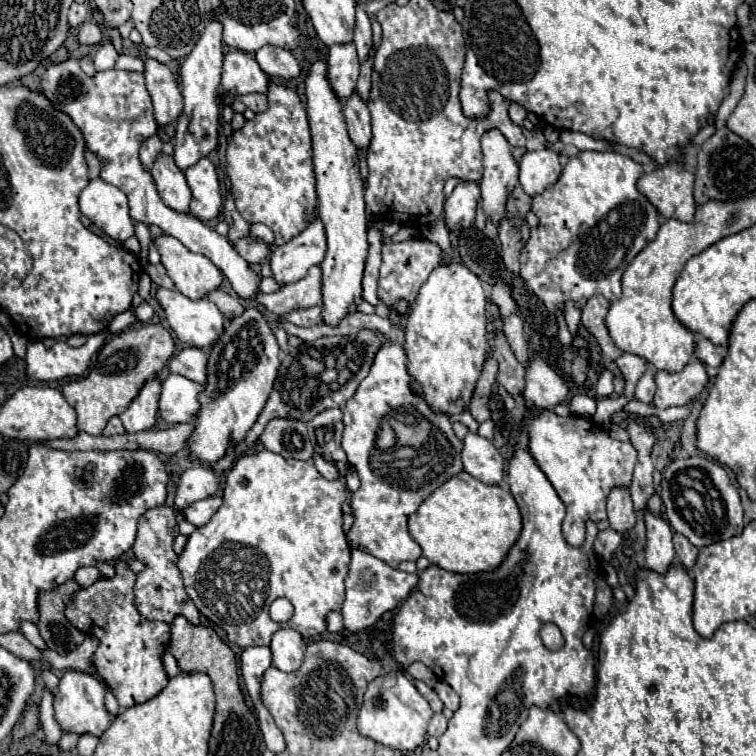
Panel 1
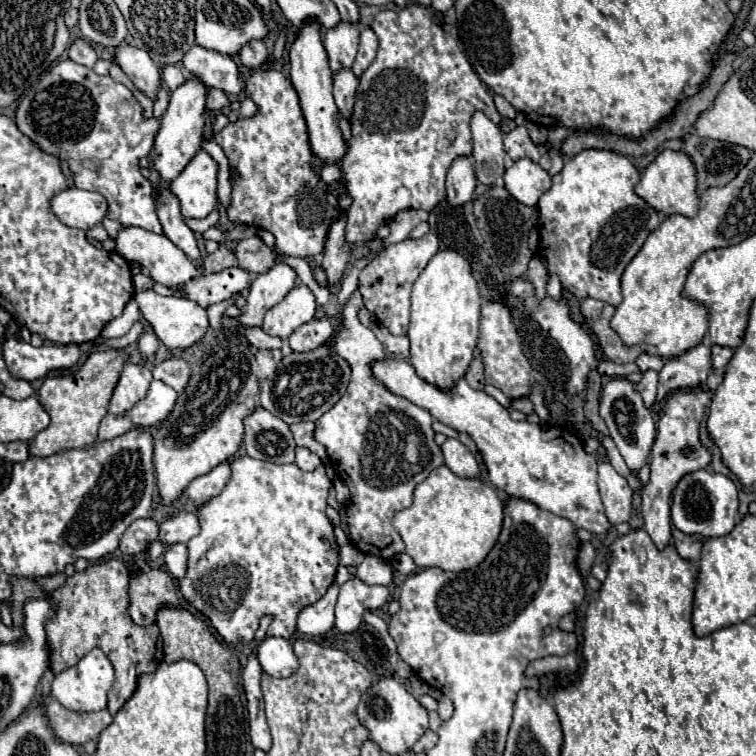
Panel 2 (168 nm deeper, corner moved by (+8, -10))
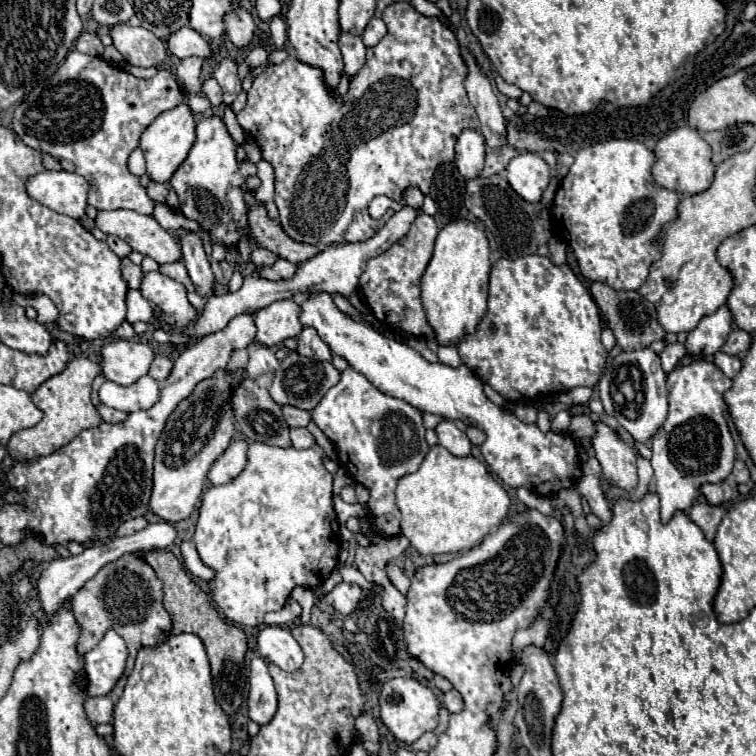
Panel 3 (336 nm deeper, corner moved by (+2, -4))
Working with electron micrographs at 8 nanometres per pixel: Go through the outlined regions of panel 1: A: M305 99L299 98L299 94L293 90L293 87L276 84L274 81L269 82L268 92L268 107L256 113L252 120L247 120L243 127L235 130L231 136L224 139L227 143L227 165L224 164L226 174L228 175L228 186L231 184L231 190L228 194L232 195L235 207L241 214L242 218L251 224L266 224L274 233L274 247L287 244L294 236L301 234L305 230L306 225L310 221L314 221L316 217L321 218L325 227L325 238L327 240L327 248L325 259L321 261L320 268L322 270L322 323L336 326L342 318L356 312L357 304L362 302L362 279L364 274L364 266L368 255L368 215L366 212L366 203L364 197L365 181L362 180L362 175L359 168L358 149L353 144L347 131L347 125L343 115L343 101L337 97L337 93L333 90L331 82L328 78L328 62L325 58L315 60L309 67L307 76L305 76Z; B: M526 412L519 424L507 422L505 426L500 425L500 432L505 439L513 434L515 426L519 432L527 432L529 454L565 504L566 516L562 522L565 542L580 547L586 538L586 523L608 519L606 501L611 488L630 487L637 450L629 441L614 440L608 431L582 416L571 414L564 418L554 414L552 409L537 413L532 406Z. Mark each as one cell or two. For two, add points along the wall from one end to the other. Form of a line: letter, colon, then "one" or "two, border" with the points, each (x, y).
A: two, border (304, 100), (311, 136), (318, 216)
B: one

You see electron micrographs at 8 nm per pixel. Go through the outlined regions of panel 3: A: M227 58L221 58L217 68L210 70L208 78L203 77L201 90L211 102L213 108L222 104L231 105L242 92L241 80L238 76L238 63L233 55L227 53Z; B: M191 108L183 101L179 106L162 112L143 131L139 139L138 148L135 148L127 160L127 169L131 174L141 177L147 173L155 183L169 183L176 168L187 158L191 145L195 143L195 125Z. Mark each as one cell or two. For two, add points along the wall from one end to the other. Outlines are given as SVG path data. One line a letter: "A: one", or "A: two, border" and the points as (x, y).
A: two, border (210, 72), (221, 88), (222, 100)
B: two, border (139, 147), (142, 152), (146, 172)

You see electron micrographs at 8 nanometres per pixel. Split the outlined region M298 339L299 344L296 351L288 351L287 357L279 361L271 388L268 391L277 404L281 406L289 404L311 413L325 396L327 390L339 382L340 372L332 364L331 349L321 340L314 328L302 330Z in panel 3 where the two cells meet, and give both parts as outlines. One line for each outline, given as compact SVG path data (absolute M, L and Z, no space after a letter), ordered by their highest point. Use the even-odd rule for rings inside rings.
M305 328L298 337L299 344L296 352L301 356L320 361L332 362L331 349L321 340L314 328Z
M288 351L287 357L279 361L274 375L271 388L268 390L271 398L281 406L289 404L307 410L309 413L319 404L327 390L339 382L340 378L340 372L335 369L332 362L314 360L301 356L296 351Z

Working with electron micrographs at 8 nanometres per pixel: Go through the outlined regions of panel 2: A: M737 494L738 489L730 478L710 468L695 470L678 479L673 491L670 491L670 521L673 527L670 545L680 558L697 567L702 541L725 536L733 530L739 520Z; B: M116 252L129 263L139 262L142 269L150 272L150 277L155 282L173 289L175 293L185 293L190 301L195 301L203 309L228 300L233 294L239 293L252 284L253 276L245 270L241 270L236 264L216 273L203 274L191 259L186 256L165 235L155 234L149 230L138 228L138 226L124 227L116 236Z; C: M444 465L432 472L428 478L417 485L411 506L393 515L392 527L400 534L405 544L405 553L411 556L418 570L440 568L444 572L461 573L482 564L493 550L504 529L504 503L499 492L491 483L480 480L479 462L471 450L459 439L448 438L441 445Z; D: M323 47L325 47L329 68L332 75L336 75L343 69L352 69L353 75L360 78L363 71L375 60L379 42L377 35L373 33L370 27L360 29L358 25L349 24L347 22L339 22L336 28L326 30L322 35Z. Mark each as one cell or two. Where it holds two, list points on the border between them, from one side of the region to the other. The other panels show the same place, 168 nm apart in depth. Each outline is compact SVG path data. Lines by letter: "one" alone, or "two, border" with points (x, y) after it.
A: two, border (673, 528), (678, 529), (686, 536), (696, 537), (701, 541)
B: two, border (202, 273), (185, 285), (173, 289)
C: two, border (444, 465), (460, 477), (478, 479)
D: two, border (361, 30), (357, 49), (352, 68)

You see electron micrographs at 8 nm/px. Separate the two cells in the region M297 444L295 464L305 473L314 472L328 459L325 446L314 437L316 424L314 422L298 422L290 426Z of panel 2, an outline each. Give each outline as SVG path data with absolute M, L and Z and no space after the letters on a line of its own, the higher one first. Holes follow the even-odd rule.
M298 422L290 426L293 437L298 447L309 449L313 454L317 454L320 460L327 460L327 450L325 446L317 442L317 439L314 437L316 424L314 422Z
M297 447L296 449L296 460L294 462L297 464L300 470L304 470L305 473L314 472L315 469L324 463L317 457L317 454L309 451L302 447Z

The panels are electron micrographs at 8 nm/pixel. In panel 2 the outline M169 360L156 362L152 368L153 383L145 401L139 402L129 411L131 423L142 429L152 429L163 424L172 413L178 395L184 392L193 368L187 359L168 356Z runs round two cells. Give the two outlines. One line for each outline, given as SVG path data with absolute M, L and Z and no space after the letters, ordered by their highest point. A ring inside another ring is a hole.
M168 356L169 360L156 362L152 368L152 376L154 380L165 383L166 386L171 386L178 394L184 392L189 379L192 376L193 368L187 364L187 359Z
M154 380L145 401L139 402L129 411L131 423L142 429L152 429L163 424L172 413L178 392L161 381Z

